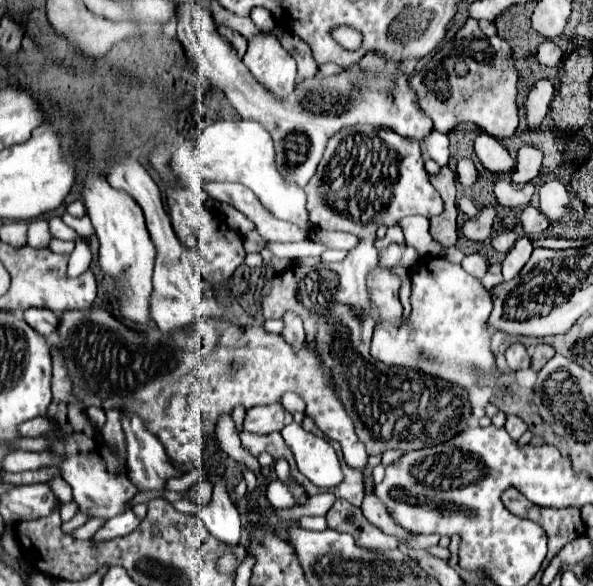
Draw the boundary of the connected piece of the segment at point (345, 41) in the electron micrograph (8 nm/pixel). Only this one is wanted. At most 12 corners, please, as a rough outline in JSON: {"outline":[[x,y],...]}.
{"outline":[[342,26],[333,38],[348,50],[360,47],[360,33]]}

